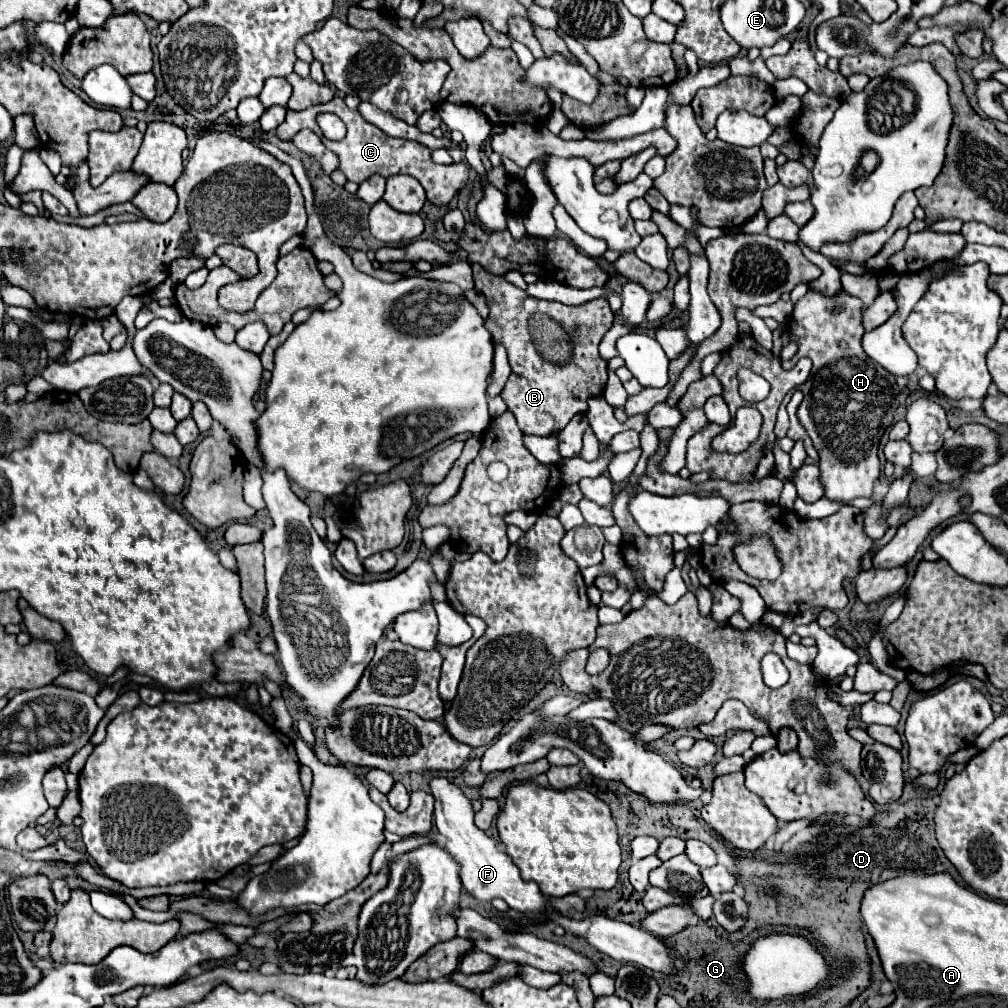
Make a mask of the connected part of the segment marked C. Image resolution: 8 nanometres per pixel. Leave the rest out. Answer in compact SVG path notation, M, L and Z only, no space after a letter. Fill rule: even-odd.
M336 95L332 101L322 103L322 105L312 105L304 111L288 111L286 121L276 129L276 135L284 141L290 141L300 129L310 129L314 131L318 137L322 137L324 145L334 151L340 157L340 171L348 177L348 181L354 183L362 183L368 177L380 173L382 177L392 177L392 175L412 175L414 179L420 181L420 185L426 191L426 197L430 203L438 205L438 207L446 207L452 197L468 183L468 165L464 163L454 163L454 165L436 165L432 161L430 149L420 145L418 141L408 141L408 139L396 139L396 137L388 137L384 131L380 131L376 125L368 123L358 109L348 109L344 105L344 99L340 95ZM324 111L330 111L334 115L338 115L344 123L346 123L346 137L342 141L330 141L322 135L316 117Z

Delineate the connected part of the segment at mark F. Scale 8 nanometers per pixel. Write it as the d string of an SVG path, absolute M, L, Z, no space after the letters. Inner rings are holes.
M438 775L430 779L430 791L434 797L434 823L438 827L438 833L446 837L444 849L448 849L448 853L452 853L452 857L460 865L460 881L464 889L480 901L492 901L494 897L500 897L510 905L510 909L520 913L544 911L546 897L540 893L538 885L524 881L512 859L496 847L492 837L488 837L474 825L474 809L462 789L446 777Z

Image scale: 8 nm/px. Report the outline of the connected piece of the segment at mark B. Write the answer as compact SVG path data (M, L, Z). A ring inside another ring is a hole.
M472 263L472 269L474 269L474 289L486 297L490 307L490 317L486 319L488 321L486 327L492 333L494 343L500 341L508 351L508 363L512 367L512 373L504 385L502 399L508 405L508 409L514 413L522 433L548 437L552 429L564 429L574 415L586 415L588 399L600 397L608 381L608 361L604 361L598 353L598 345L604 333L612 327L612 311L608 301L602 297L572 307L556 301L536 299L536 311L554 317L558 323L562 323L564 329L568 329L568 333L576 333L574 331L576 327L582 331L578 353L572 353L572 361L560 367L544 361L532 343L530 327L528 327L530 313L526 309L528 295L522 289L508 283L502 275L490 275L484 267L476 263Z

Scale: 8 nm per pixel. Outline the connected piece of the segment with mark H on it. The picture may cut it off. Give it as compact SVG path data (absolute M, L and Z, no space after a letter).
M810 289L796 301L788 321L792 341L798 341L800 351L790 361L782 361L784 369L792 369L796 359L812 359L810 377L800 387L806 399L798 409L798 419L820 455L818 465L826 497L836 501L872 497L872 483L880 475L878 445L884 431L892 425L892 409L896 411L900 405L900 389L894 375L876 365L860 345L864 335L862 309L864 303L846 291L828 299L820 291Z

